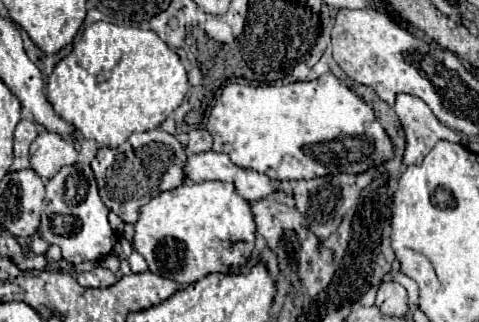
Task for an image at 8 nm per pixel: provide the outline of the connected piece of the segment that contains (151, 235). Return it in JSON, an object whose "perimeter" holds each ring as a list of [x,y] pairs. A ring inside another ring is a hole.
{"perimeter":[[[214,180],[202,184],[182,184],[174,190],[158,194],[148,204],[144,204],[134,224],[132,246],[146,258],[150,272],[170,278],[180,286],[188,286],[210,272],[228,272],[230,266],[240,266],[246,260],[252,260],[256,256],[254,232],[256,224],[250,212],[250,204],[234,192],[232,184]]]}

